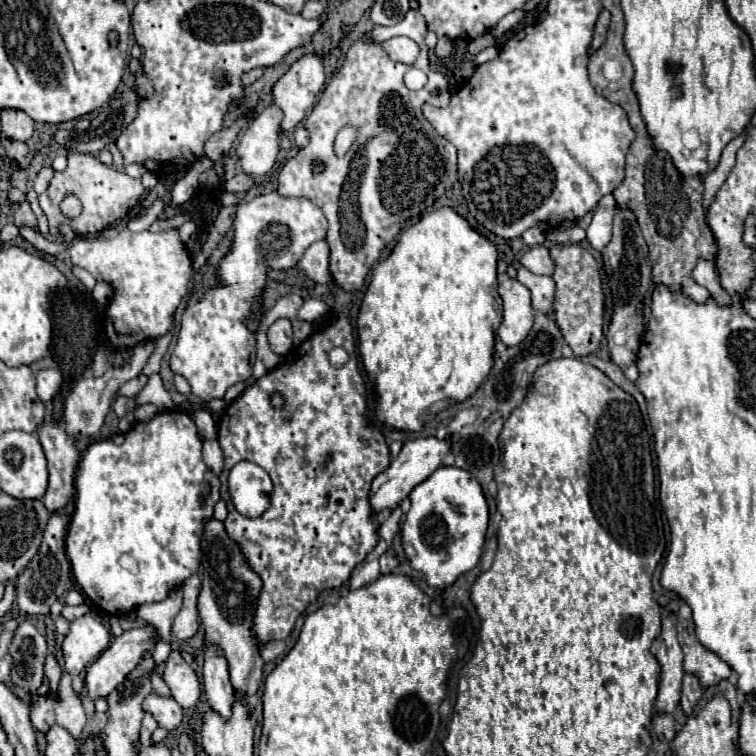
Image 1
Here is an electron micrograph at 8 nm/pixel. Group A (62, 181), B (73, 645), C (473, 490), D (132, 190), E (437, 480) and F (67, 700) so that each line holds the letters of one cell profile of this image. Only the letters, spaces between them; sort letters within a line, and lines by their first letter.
A D
B
C E
F

